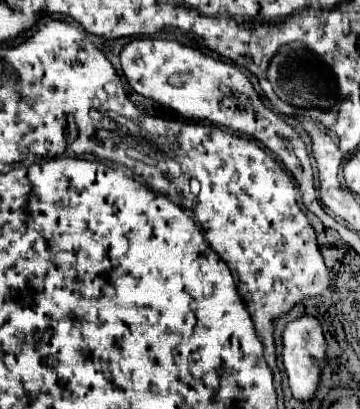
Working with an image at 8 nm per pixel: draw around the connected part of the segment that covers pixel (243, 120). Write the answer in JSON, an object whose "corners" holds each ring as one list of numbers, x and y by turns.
{"corners":[[139,38,139,40,131,40,121,50,121,70,123,70,129,86,137,94,151,98,159,104,165,104,189,120,207,120,219,128,227,128,231,132,251,136,251,138,259,140,261,144,265,144,281,160,287,158,285,154,287,154,287,146,291,142,291,148,301,166,295,180,301,190,303,206,309,212,313,212,321,222,331,218,321,208,321,204,315,196,313,170,311,170,311,160,305,150,305,144,301,142,301,138,297,136,297,132,291,126,287,126,277,114,273,114,271,110,267,110,263,106,263,102,259,100,257,92,253,90,249,78,243,72,239,72,237,66,215,60,215,58,203,54,201,50,183,46,175,40]]}

